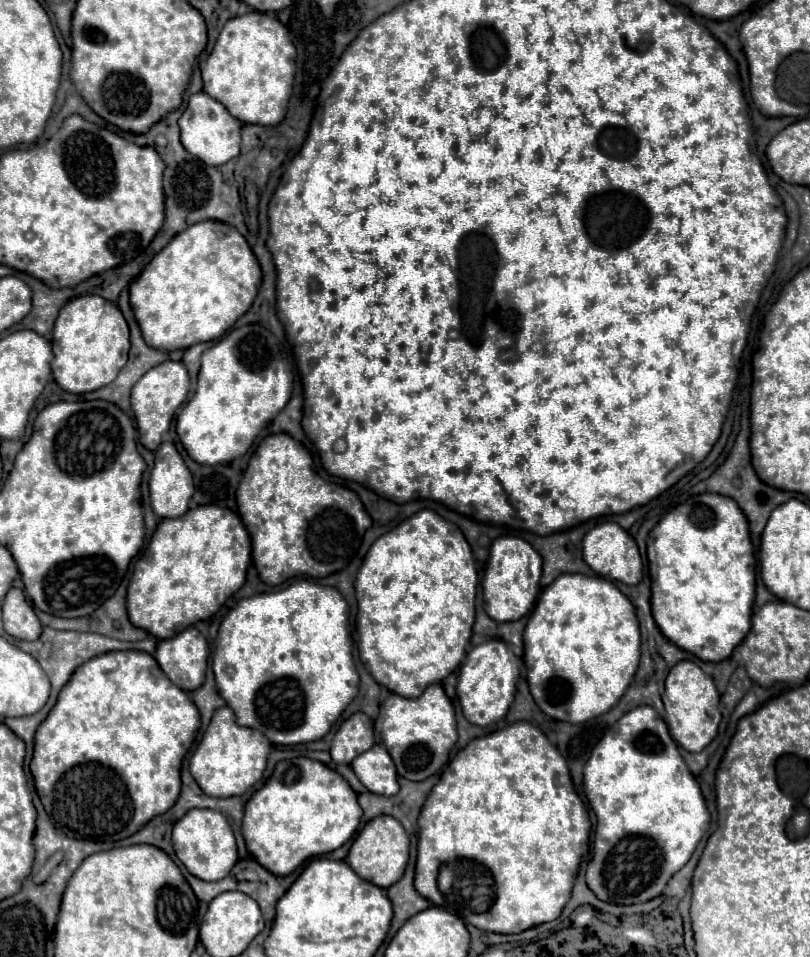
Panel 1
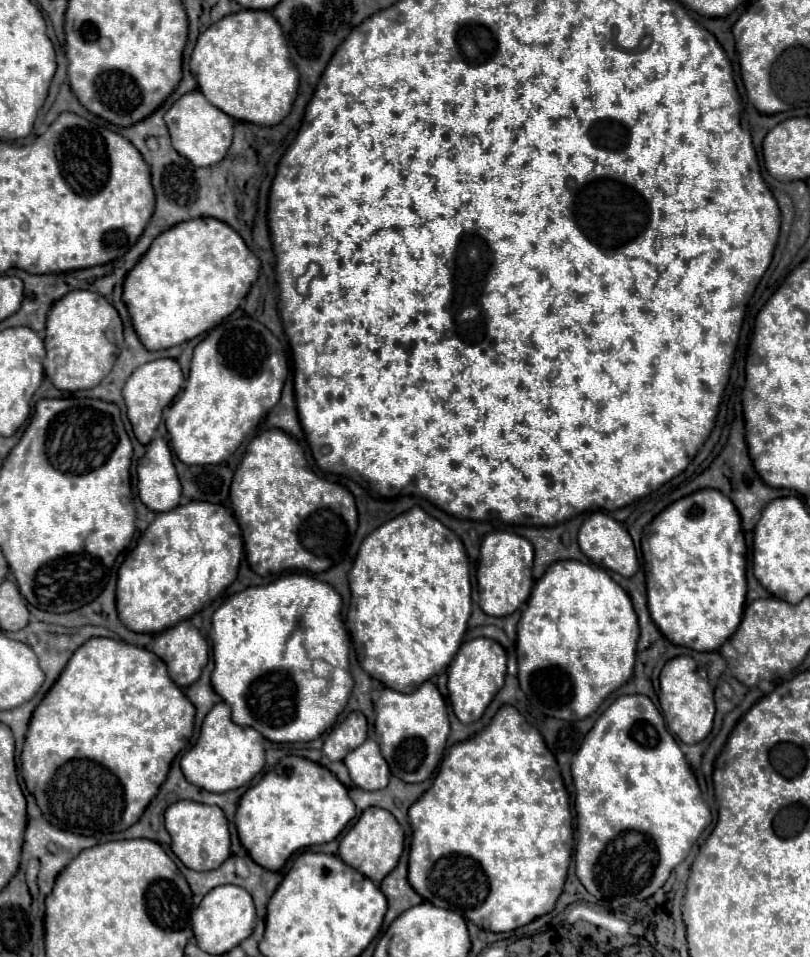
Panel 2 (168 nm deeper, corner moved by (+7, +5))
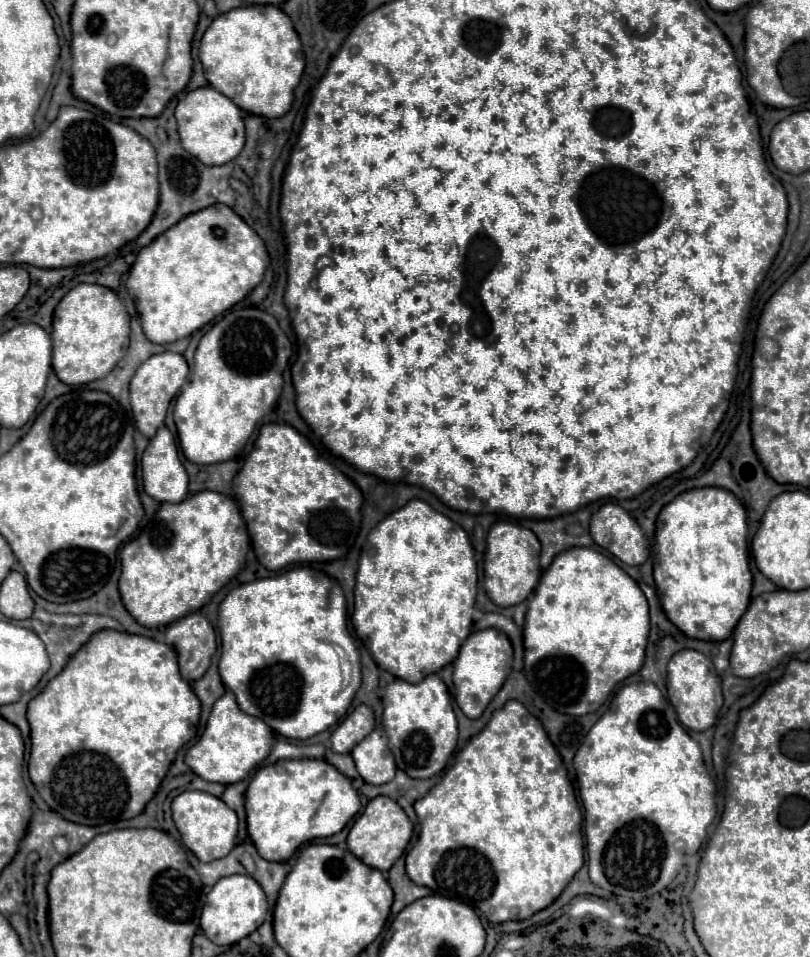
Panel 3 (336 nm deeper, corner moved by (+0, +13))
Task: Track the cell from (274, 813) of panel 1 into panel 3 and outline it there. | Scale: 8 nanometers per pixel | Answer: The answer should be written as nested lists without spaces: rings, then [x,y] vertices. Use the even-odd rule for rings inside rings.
[[[280,759],[258,769],[245,794],[248,835],[258,853],[274,862],[287,862],[306,841],[340,833],[344,825],[360,811],[360,799],[348,777],[340,775],[326,759]]]

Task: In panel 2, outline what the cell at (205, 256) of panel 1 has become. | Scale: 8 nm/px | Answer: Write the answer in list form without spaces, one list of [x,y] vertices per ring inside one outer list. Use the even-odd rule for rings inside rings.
[[[203,217],[163,231],[129,271],[123,301],[133,327],[149,351],[181,345],[231,315],[257,279],[259,259],[227,223]]]

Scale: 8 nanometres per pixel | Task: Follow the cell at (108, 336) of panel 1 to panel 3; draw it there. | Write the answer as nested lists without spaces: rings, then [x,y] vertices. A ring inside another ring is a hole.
[[[80,283],[56,305],[52,331],[52,367],[66,385],[84,385],[106,377],[122,359],[130,339],[130,315],[120,297],[102,285]]]

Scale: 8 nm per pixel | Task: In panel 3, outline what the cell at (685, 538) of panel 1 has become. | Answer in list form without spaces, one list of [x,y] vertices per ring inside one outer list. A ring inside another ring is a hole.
[[[690,489],[678,495],[672,503],[664,505],[656,519],[652,556],[656,556],[656,565],[653,567],[656,591],[668,619],[692,639],[728,639],[751,601],[752,573],[748,565],[748,553],[746,508],[736,501],[736,495],[728,489]]]

